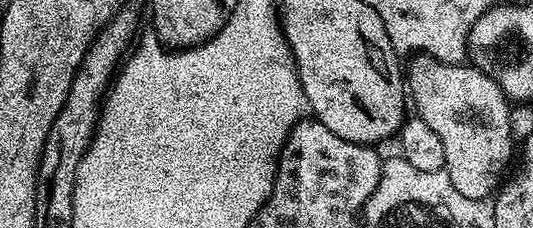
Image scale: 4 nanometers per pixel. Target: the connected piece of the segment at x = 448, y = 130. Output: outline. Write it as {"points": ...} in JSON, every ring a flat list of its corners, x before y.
{"points":[[416,54,406,64,406,92,410,104,416,107,415,115,438,138,442,138,442,150,446,150,443,171,447,172,450,182,454,182,454,190,466,198,475,200,489,199,501,187,500,175,512,156,512,131,510,130,510,101,503,90,480,68,471,63,443,64,427,54]]}

